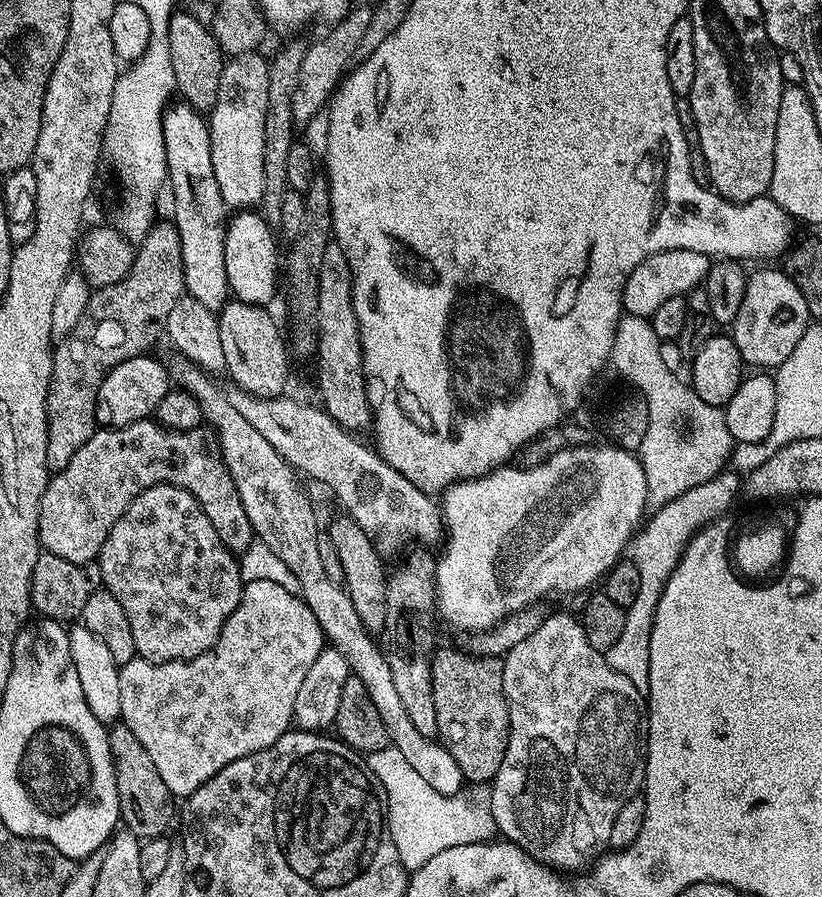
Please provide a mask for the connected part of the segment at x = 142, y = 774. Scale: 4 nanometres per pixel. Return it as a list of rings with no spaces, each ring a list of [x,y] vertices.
[[[117,722],[108,728],[108,745],[116,775],[123,827],[141,838],[165,835],[169,831],[167,828],[171,826],[172,819],[175,816],[177,819],[178,804],[166,782],[162,782],[162,774],[158,774],[158,766],[154,766],[150,754],[146,754],[146,746],[142,746],[134,730],[130,730],[130,726],[122,722]]]

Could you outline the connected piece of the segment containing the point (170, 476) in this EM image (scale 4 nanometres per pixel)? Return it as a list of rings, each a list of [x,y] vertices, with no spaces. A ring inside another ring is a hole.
[[[139,420],[125,428],[101,427],[69,464],[49,479],[38,518],[40,547],[49,557],[87,565],[99,557],[109,530],[135,496],[155,484],[173,484],[185,488],[200,503],[200,509],[218,530],[218,538],[232,553],[244,553],[254,539],[252,517],[246,514],[228,465],[215,431],[204,426],[174,432],[155,422]]]

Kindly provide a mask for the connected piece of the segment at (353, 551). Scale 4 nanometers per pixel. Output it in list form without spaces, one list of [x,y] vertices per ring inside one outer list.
[[[339,515],[331,522],[329,528],[326,528],[326,534],[330,537],[331,544],[342,563],[343,583],[365,627],[370,630],[381,629],[385,622],[385,590],[388,573],[386,567],[384,568],[385,559],[372,539],[354,522],[352,516]]]

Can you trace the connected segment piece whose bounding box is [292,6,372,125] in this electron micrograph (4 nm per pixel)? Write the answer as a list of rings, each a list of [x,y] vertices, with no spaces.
[[[353,7],[341,20],[327,29],[325,36],[308,44],[306,58],[302,58],[302,67],[298,70],[298,82],[294,86],[292,99],[292,119],[297,125],[304,124],[307,120],[314,119],[319,112],[321,115],[325,111],[326,105],[343,81],[346,69],[357,59],[359,43],[366,26],[370,24],[371,14],[371,7]]]

